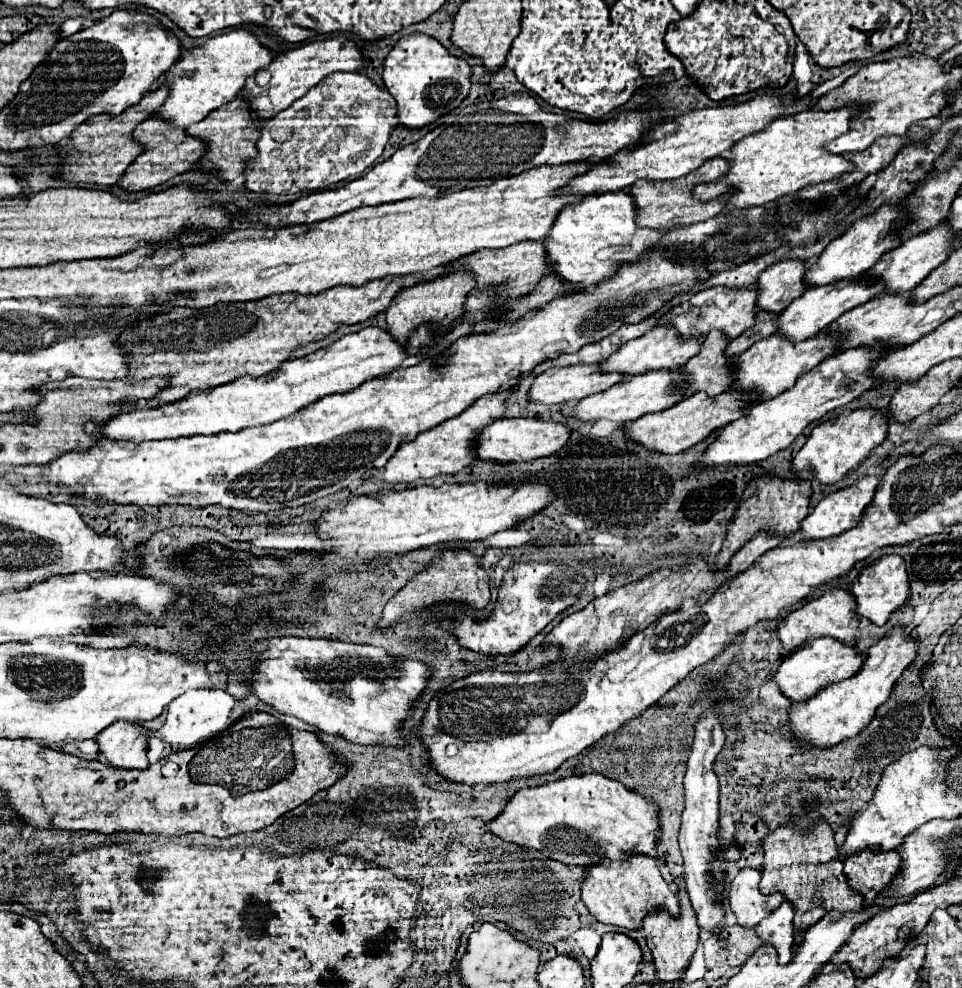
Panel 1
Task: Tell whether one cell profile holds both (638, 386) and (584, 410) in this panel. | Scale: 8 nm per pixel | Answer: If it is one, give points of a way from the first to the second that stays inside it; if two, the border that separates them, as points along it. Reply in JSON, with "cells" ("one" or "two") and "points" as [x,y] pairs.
{"cells":"one","points":[[624,402]]}

